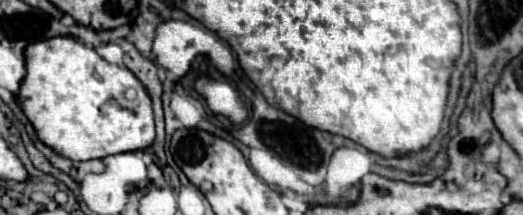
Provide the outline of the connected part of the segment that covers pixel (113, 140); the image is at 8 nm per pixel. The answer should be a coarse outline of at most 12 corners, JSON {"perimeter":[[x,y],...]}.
{"perimeter":[[73,37],[31,43],[19,103],[75,161],[147,149],[151,99]]}

